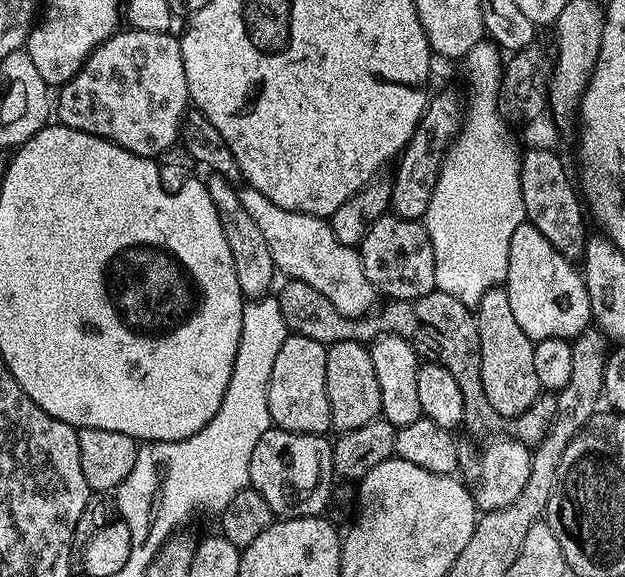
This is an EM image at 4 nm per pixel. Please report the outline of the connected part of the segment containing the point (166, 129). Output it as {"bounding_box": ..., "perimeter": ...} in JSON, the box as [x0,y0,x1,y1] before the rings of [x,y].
{"bounding_box":[57,27,189,159],"perimeter":[[[127,27],[102,41],[73,79],[62,82],[59,101],[57,97],[58,124],[105,139],[138,157],[155,159],[171,148],[180,140],[180,129],[189,109],[185,63],[181,59],[179,37],[173,34]]]}

